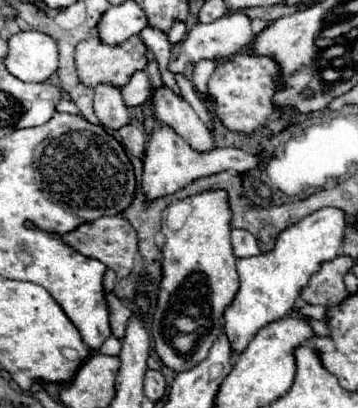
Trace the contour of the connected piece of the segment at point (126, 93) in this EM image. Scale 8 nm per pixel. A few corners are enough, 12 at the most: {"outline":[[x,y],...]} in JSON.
{"outline":[[135,72],[125,84],[123,102],[141,106],[151,90],[147,72]]}

